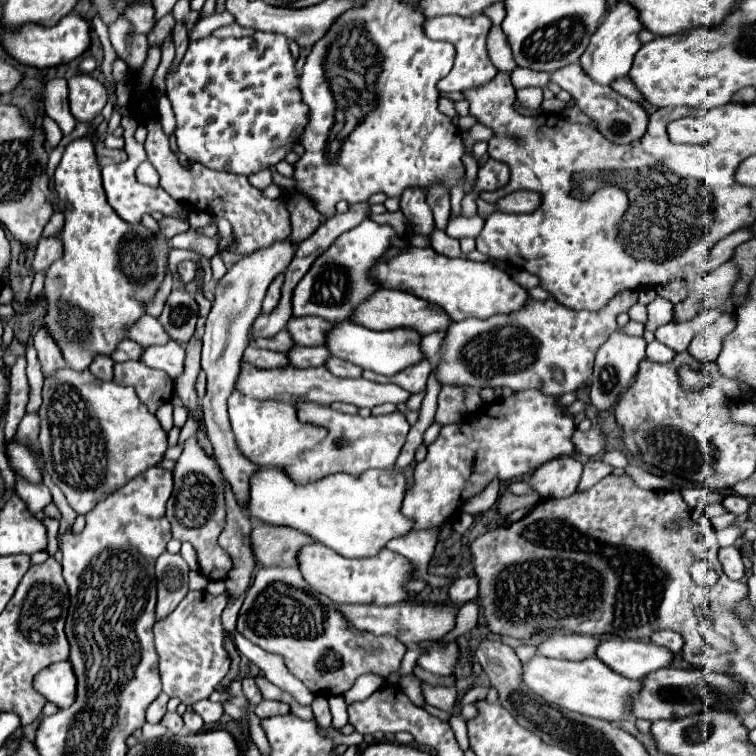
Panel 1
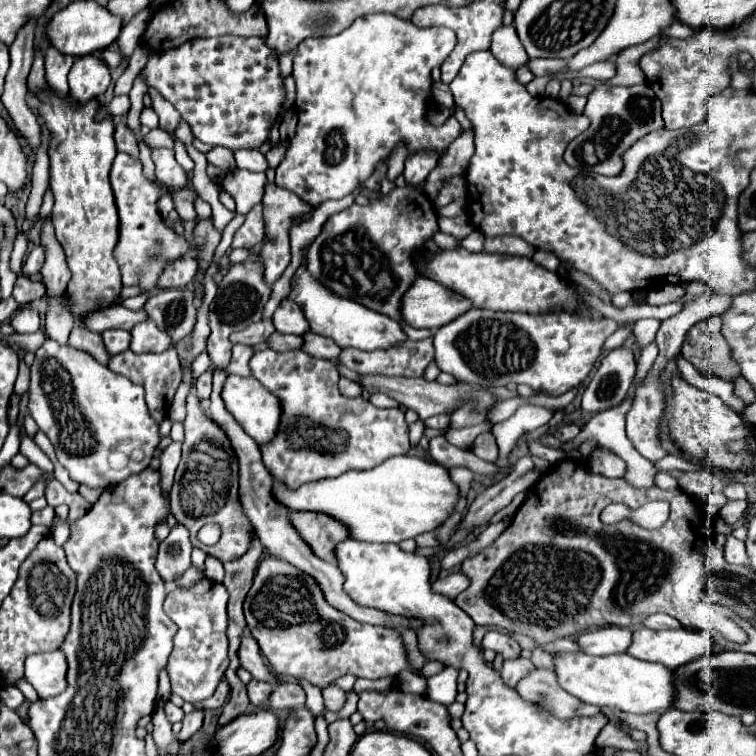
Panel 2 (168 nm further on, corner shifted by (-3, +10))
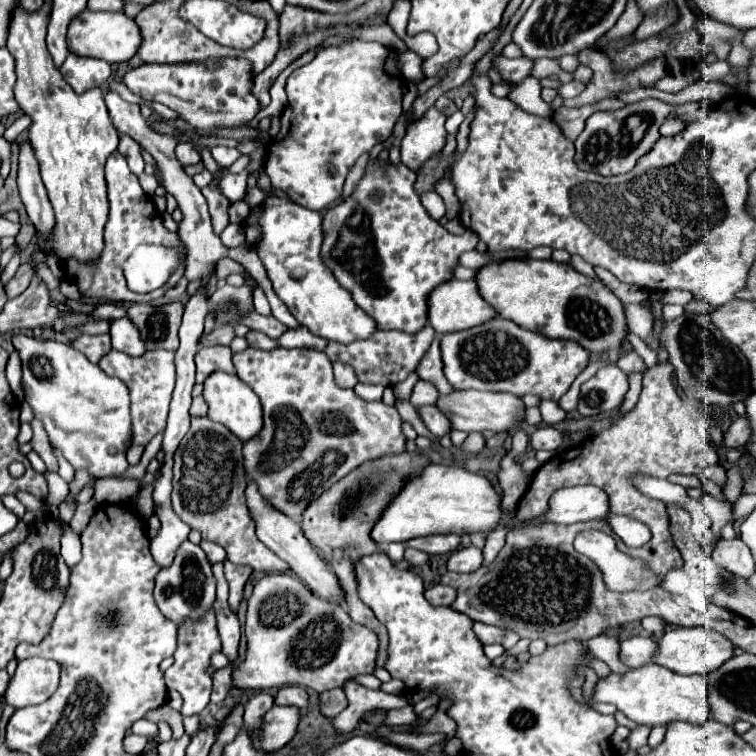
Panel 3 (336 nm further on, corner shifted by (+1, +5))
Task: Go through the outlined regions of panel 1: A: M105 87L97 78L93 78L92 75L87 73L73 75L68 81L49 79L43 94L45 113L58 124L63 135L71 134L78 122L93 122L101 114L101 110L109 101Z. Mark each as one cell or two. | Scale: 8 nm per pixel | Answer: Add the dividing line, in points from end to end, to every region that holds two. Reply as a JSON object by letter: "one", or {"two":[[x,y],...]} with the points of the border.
{"A":{"two":[[68,81],[67,100],[69,111],[77,122]]}}

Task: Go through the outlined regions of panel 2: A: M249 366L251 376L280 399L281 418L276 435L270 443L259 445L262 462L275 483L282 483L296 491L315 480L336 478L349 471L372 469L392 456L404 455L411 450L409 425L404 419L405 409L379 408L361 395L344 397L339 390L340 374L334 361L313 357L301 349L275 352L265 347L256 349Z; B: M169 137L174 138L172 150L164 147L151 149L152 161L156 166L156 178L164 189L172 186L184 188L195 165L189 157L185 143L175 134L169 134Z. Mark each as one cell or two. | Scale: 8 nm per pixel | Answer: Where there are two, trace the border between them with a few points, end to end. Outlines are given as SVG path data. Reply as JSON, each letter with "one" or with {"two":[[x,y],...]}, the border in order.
{"A":"one","B":{"two":[[172,150],[173,158],[188,176]]}}

